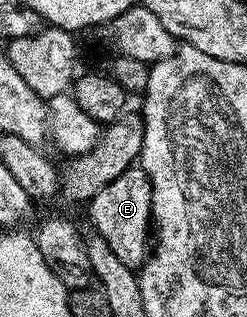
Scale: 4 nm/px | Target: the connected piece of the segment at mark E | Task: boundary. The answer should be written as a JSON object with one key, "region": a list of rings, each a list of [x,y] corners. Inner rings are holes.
{"region":[[[135,164],[122,172],[116,180],[112,180],[91,198],[86,209],[92,217],[92,230],[106,242],[122,264],[131,268],[144,265],[150,253],[150,231],[153,224],[152,185],[143,166]]]}

